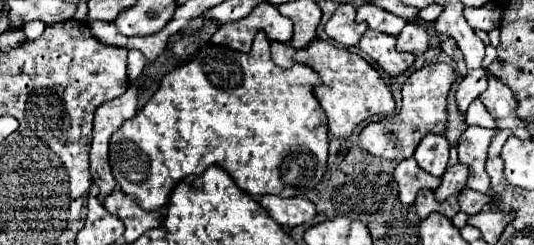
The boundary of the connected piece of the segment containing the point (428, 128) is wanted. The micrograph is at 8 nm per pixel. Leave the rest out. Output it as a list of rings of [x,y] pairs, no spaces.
[[[446,63],[426,65],[410,75],[410,79],[402,85],[402,109],[400,113],[386,117],[378,123],[370,123],[360,133],[360,145],[368,149],[372,155],[382,159],[396,159],[404,161],[414,155],[418,143],[428,133],[444,135],[446,133],[446,121],[448,121],[448,93],[452,83],[456,81],[456,71]]]

